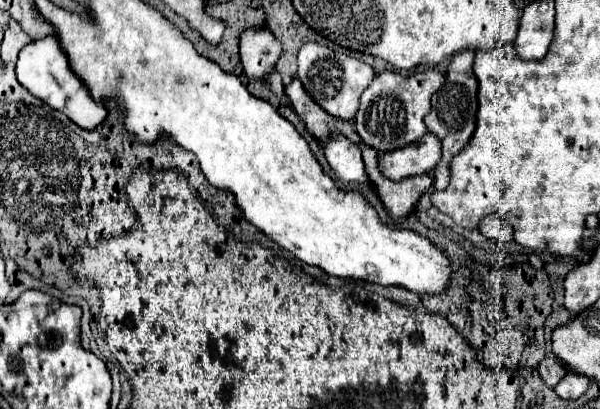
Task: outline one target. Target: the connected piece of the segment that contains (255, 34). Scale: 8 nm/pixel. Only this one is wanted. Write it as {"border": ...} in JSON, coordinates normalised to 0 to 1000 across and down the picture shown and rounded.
{"border":[[[438,66],[438,76],[418,71],[405,76],[405,86],[398,90],[398,134],[412,188],[428,198],[438,193],[448,169],[458,164],[458,149],[468,134],[468,115],[458,86],[445,76],[445,66]]]}

